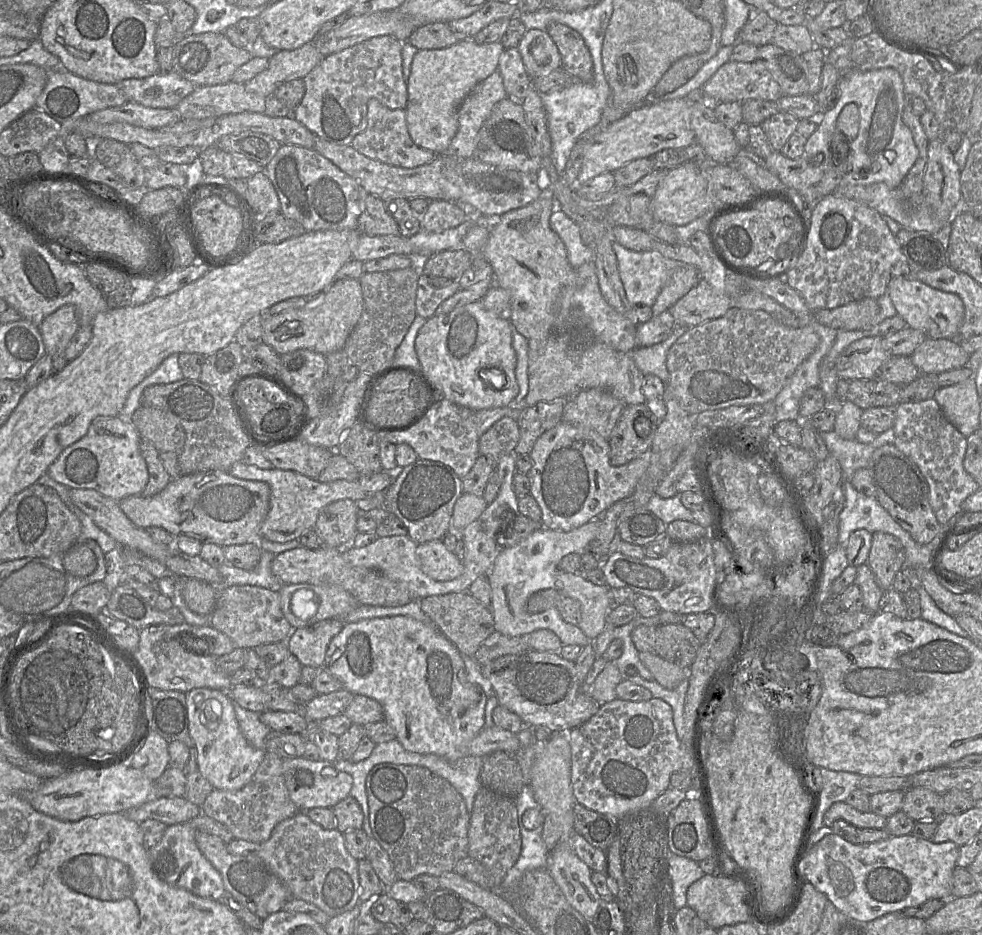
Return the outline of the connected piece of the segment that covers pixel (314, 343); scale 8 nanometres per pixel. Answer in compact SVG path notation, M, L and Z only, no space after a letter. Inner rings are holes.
M356 279L335 280L325 291L321 302L303 308L293 308L278 314L264 314L262 341L279 355L298 349L308 349L324 356L342 350L347 338L360 320L363 295Z

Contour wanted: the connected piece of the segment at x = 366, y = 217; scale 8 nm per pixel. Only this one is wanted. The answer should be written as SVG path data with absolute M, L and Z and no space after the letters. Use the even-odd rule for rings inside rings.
M370 194L365 199L364 210L358 218L357 229L369 236L400 235L399 226L386 211L384 201Z

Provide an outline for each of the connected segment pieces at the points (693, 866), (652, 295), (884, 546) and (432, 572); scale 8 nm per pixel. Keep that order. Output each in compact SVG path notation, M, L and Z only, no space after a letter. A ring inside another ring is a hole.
M669 853L669 875L673 884L673 900L677 910L687 905L687 890L688 887L704 876L704 872L699 867L698 863Z
M613 240L612 248L628 301L652 307L673 269L684 262L664 257L658 251L634 251Z
M880 531L872 533L867 564L883 591L893 588L894 578L904 568L904 561L905 549L898 538Z
M442 540L418 545L416 556L421 570L436 581L452 581L464 571L463 562L446 548Z

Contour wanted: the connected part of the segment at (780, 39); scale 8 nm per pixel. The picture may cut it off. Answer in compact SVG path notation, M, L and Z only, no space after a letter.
M777 23L770 43L799 55L816 46L806 24L784 25Z

